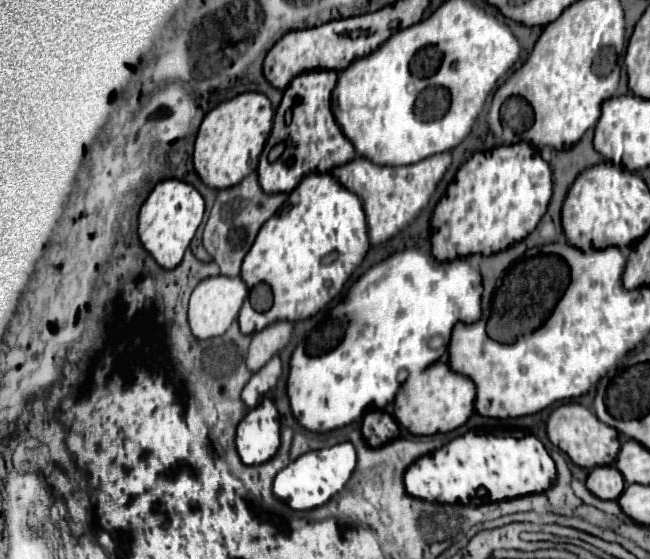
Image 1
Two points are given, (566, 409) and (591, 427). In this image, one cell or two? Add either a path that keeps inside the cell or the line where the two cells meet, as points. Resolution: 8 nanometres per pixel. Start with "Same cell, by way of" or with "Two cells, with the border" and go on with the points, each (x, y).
Same cell, by way of (578, 422)

